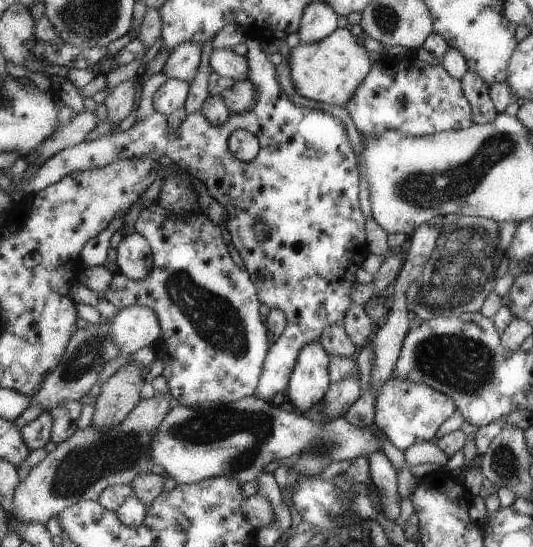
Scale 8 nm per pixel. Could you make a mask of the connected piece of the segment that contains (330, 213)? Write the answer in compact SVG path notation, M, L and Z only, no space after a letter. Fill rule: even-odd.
M246 36L244 41L247 51L244 55L246 61L248 62L250 75L247 78L252 85L259 92L258 100L254 106L254 109L249 110L245 113L232 113L231 116L219 126L213 126L210 122L207 122L205 116L203 116L199 111L193 112L191 114L185 115L184 119L179 124L178 128L175 130L174 134L169 135L167 132L167 124L165 117L158 112L153 111L150 115L147 115L141 122L133 123L129 130L124 132L114 132L109 131L106 135L98 137L95 141L81 141L79 144L61 149L55 154L52 154L47 160L42 162L41 168L35 173L34 177L29 182L24 182L20 178L19 182L16 183L16 187L25 193L35 193L37 191L43 190L47 185L53 184L58 180L61 180L64 176L69 176L72 172L79 172L84 170L89 170L95 167L107 166L110 162L114 160L130 159L130 158L143 158L149 157L154 161L157 161L161 156L167 156L171 159L177 167L188 174L189 177L193 179L200 180L205 188L217 202L217 204L223 205L223 198L225 198L225 212L227 212L227 220L225 220L225 226L229 231L229 236L231 236L231 242L234 245L234 251L237 253L239 260L242 262L244 269L250 271L250 274L255 274L254 283L258 287L259 302L263 302L269 308L279 308L283 314L285 314L286 325L280 336L271 344L270 350L267 353L262 366L262 376L259 377L258 388L255 389L255 396L257 398L263 399L264 401L271 400L272 396L277 392L285 393L285 388L287 388L287 378L290 378L291 371L294 368L295 359L298 357L299 351L311 342L318 342L321 337L322 330L326 329L328 326L339 325L343 326L344 318L346 316L347 309L351 306L351 300L349 300L349 292L351 292L351 286L355 282L355 270L359 268L361 260L363 257L367 256L367 248L365 248L365 232L363 232L363 214L359 210L359 202L357 202L357 192L359 192L359 178L357 178L357 168L355 168L355 157L353 156L353 150L351 150L351 144L349 144L349 138L345 134L345 128L339 120L339 117L333 118L329 116L329 112L317 109L310 109L309 107L299 107L295 104L289 102L289 98L283 93L277 80L275 80L275 69L273 61L268 55L261 51L259 47L259 40L251 39ZM235 129L243 129L257 137L259 143L259 150L256 154L256 158L247 162L241 162L238 158L235 158L228 150L226 145L227 140L229 140L229 133L233 132ZM255 222L262 222L265 226L269 226L269 238L263 240L263 242L257 242L253 237L253 232L251 232L251 226Z

